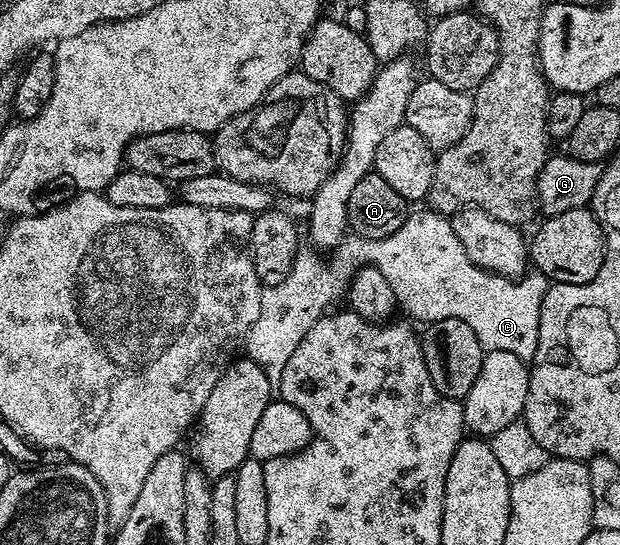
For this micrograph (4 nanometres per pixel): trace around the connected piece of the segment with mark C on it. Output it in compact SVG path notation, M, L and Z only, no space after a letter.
M428 207L421 208L418 213L410 212L405 218L403 227L399 227L399 231L395 231L390 237L367 241L356 235L346 236L332 254L333 266L330 269L324 269L311 254L305 251L298 252L287 279L283 279L278 285L268 286L262 292L259 319L255 319L251 331L243 339L243 353L245 349L244 356L254 361L263 371L263 375L267 375L270 386L280 386L283 367L287 367L287 359L291 359L295 347L299 347L303 335L307 335L307 331L319 318L326 316L330 308L328 305L332 301L337 301L340 297L342 300L346 296L349 280L361 268L363 262L383 271L387 283L391 283L391 291L395 291L398 306L402 310L406 309L414 317L412 318L414 322L432 323L452 317L463 319L463 323L467 323L467 327L475 331L482 349L507 351L511 355L517 355L526 363L532 362L539 343L539 315L543 295L551 284L549 278L539 272L529 271L514 279L480 269L478 265L471 263L467 251L463 251L463 243L459 243L459 235L455 235L452 220L444 213L434 213Z

